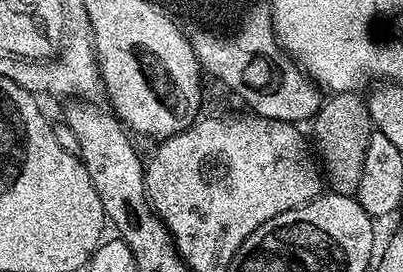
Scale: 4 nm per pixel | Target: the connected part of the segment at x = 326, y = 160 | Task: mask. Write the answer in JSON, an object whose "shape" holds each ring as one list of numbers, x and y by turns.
{"shape":[[354,91,331,94,312,119,312,145,327,188,336,194,353,196,359,187,368,139,374,132,365,98]]}

